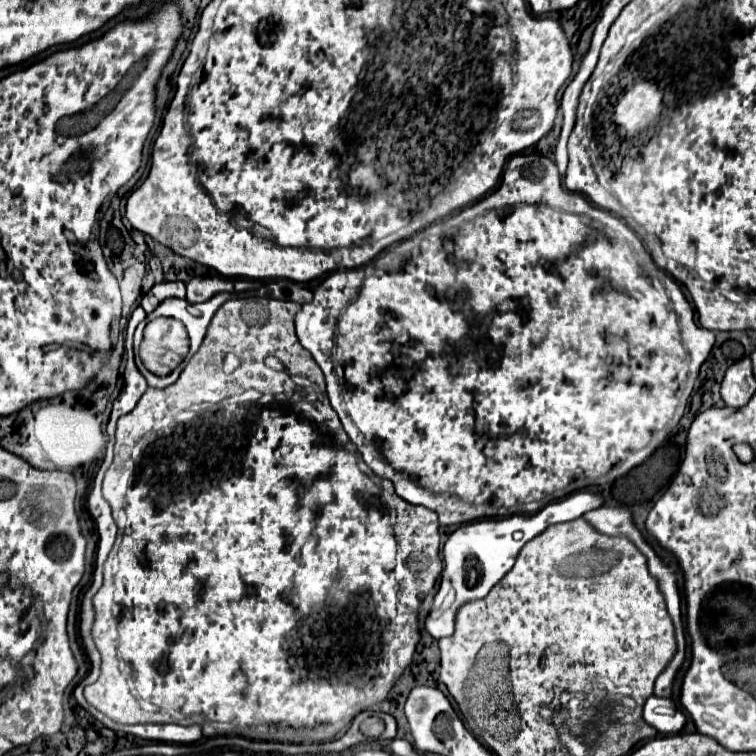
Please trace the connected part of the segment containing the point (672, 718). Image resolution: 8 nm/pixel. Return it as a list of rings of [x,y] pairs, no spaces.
[[[650,696],[642,710],[644,722],[654,726],[660,734],[676,734],[686,724],[686,716],[682,710],[676,710],[676,704],[670,698]]]

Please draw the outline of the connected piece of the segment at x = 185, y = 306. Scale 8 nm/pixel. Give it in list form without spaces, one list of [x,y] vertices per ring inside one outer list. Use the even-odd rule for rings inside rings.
[[[220,292],[202,304],[192,304],[182,298],[168,298],[148,318],[152,320],[158,316],[172,316],[172,318],[180,320],[190,334],[190,352],[194,354],[204,340],[206,328],[208,328],[214,312],[230,298],[232,298],[232,294],[228,294],[228,292]]]

